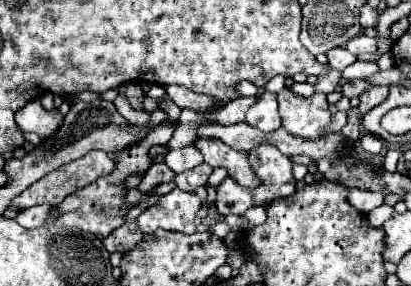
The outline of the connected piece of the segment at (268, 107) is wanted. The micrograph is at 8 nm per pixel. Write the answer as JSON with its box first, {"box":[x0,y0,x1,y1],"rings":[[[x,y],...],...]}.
{"box":[245,92,281,132],"rings":[[[265,92],[257,102],[247,110],[245,124],[259,128],[261,132],[273,132],[281,128],[281,118],[277,112],[277,98],[273,92]]]}

